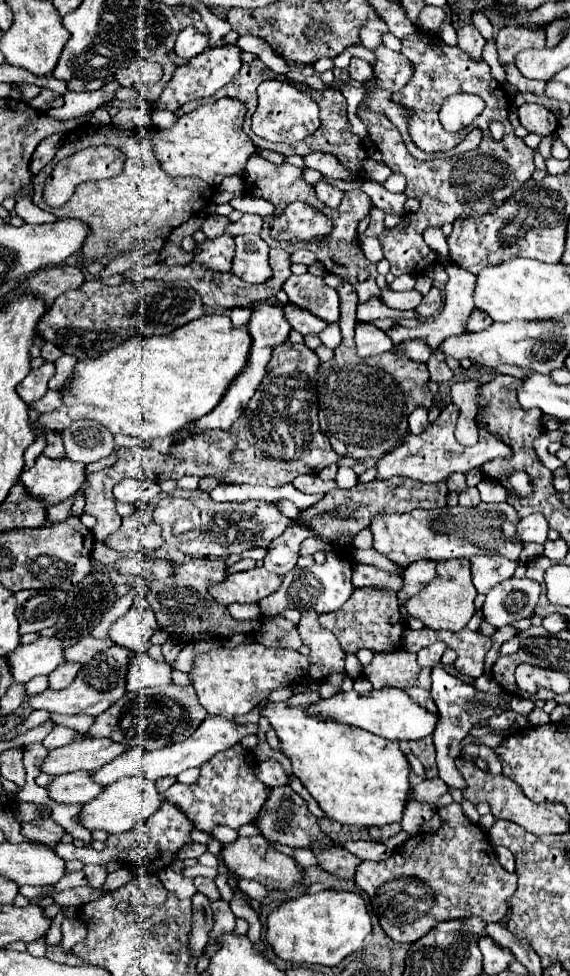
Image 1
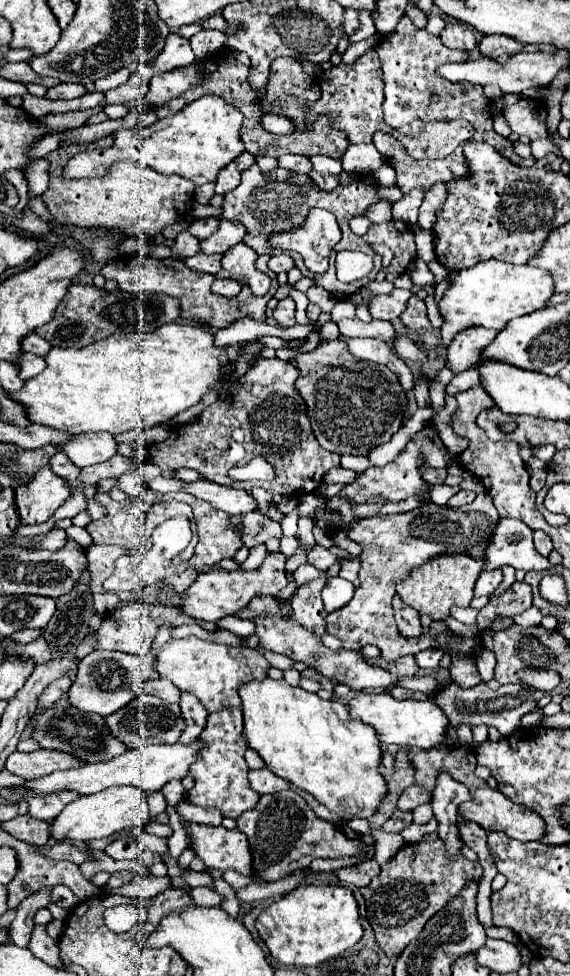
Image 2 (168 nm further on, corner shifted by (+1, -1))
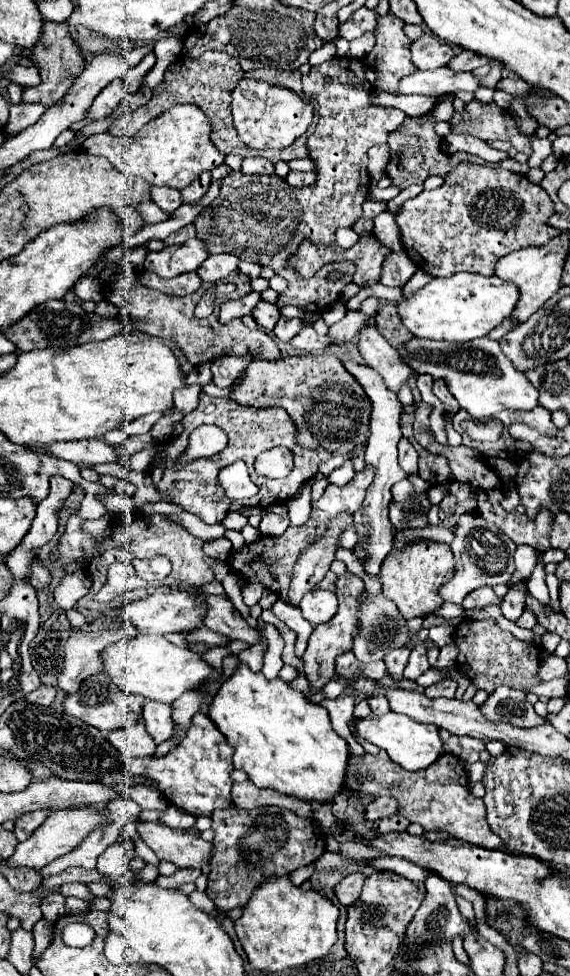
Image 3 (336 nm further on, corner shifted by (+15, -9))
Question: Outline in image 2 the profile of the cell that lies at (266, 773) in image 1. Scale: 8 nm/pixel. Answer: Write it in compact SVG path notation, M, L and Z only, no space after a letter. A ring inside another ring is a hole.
M257 769L257 771L249 771L247 775L249 779L249 785L251 789L255 789L259 795L265 795L265 793L277 793L277 791L283 791L283 789L289 789L287 781L279 779L277 775L273 775L269 769Z

